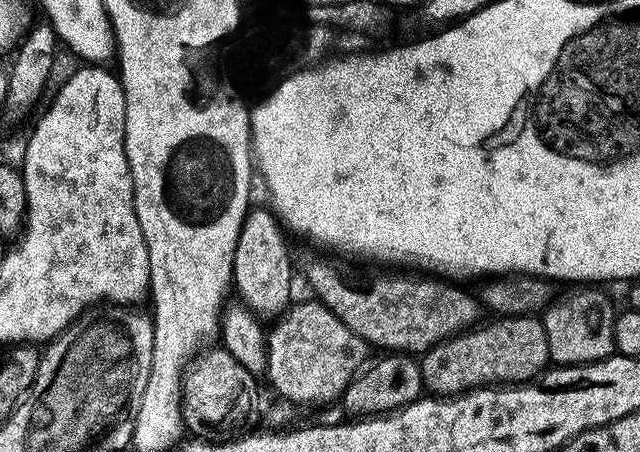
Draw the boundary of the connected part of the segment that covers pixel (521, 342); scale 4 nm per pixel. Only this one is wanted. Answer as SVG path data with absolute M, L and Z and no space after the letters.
M508 315L491 319L491 323L483 322L477 327L470 328L469 331L454 336L453 339L438 343L421 356L422 385L431 396L461 395L464 391L472 391L475 387L483 385L527 384L537 380L547 370L550 354L548 353L548 337L544 333L541 318L533 315Z

